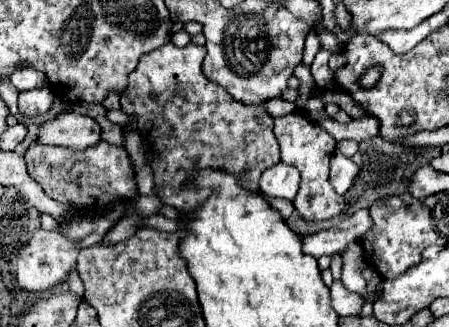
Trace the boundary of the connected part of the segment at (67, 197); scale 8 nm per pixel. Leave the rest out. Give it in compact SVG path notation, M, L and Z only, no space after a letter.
M33 142L23 154L29 176L41 184L47 196L57 202L63 202L77 212L89 212L97 202L101 208L117 202L119 198L135 198L137 182L133 174L133 166L129 154L123 146L101 142L95 148L87 150L71 150L63 146L47 146L41 142Z

